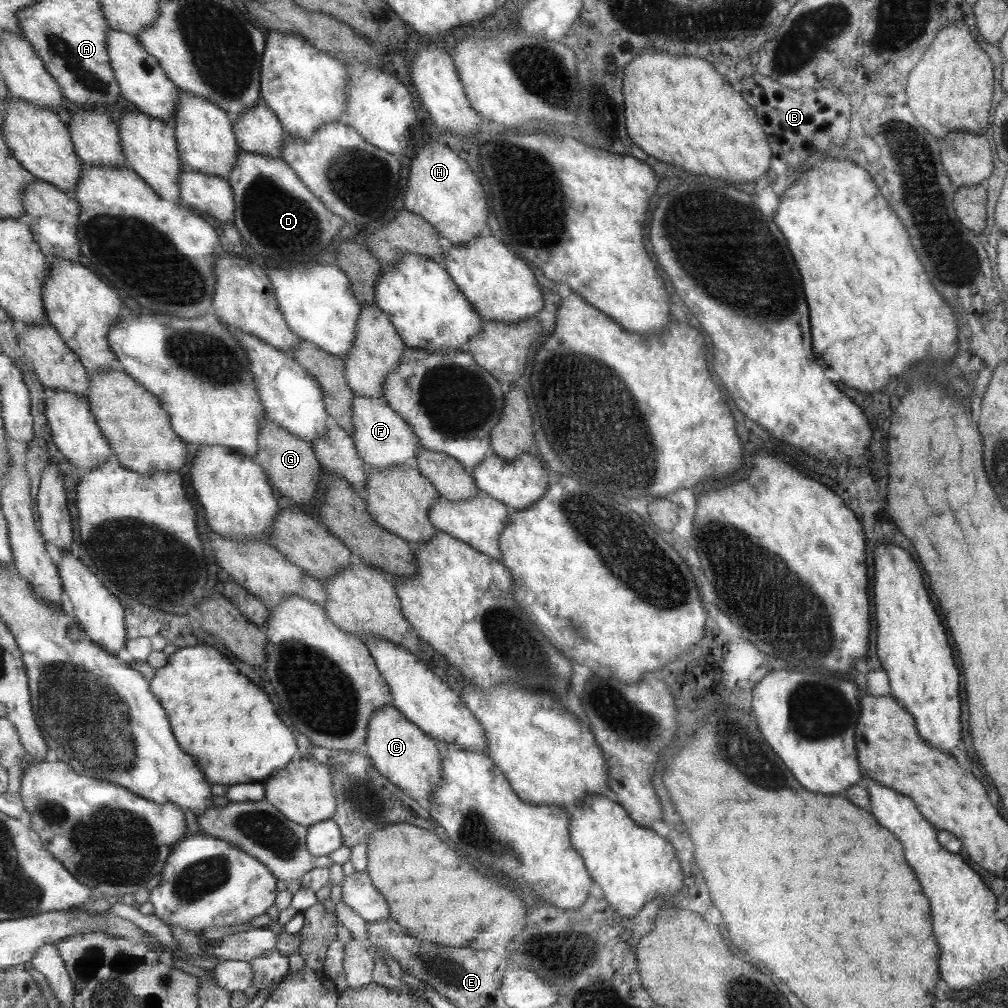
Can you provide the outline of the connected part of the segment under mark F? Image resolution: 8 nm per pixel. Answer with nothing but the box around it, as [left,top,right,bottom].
[354,396,422,470]

